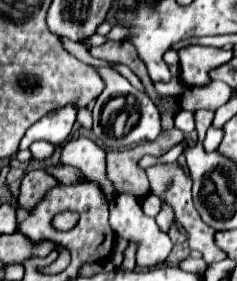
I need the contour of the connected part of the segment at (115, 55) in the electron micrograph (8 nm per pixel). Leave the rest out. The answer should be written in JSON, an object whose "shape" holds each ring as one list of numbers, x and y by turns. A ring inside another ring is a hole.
{"shape":[[105,41,103,45,91,47,89,51,91,51,91,55,93,55,95,59,127,65,127,67,143,81,143,85,145,85,145,89,147,89,147,95,149,95,153,101,159,97,159,95,155,93,153,85,151,85,151,79,149,79,149,75,147,75,145,63,137,57,137,51,135,51,135,47,133,47,131,43,125,43,125,41]]}

